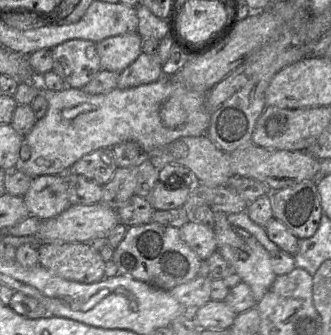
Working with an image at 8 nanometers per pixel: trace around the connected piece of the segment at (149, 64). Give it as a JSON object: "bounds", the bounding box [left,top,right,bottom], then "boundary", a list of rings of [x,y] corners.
{"bounds":[118,52,163,89],"boundary":[[[142,52],[119,74],[118,89],[129,89],[158,81],[163,76],[162,63],[156,55]]]}

